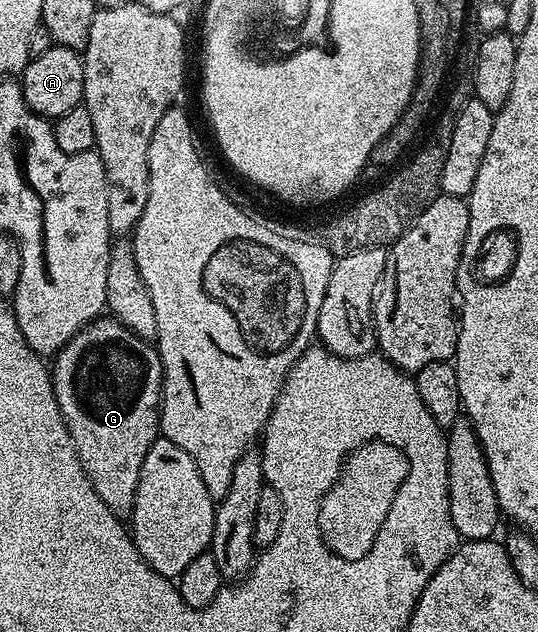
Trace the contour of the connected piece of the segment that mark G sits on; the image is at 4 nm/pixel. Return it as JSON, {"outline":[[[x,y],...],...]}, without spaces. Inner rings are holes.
{"outline":[[[97,318],[66,346],[56,353],[50,364],[52,385],[62,418],[76,447],[78,458],[90,486],[106,502],[112,513],[120,519],[131,517],[133,502],[138,490],[142,462],[160,432],[160,393],[164,387],[164,371],[160,354],[149,341],[136,336],[115,318]]]}

